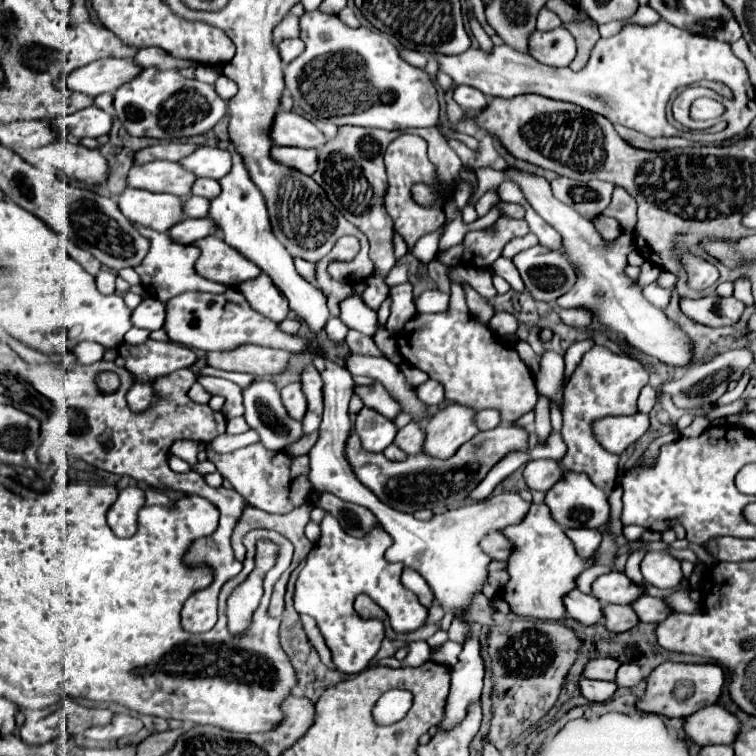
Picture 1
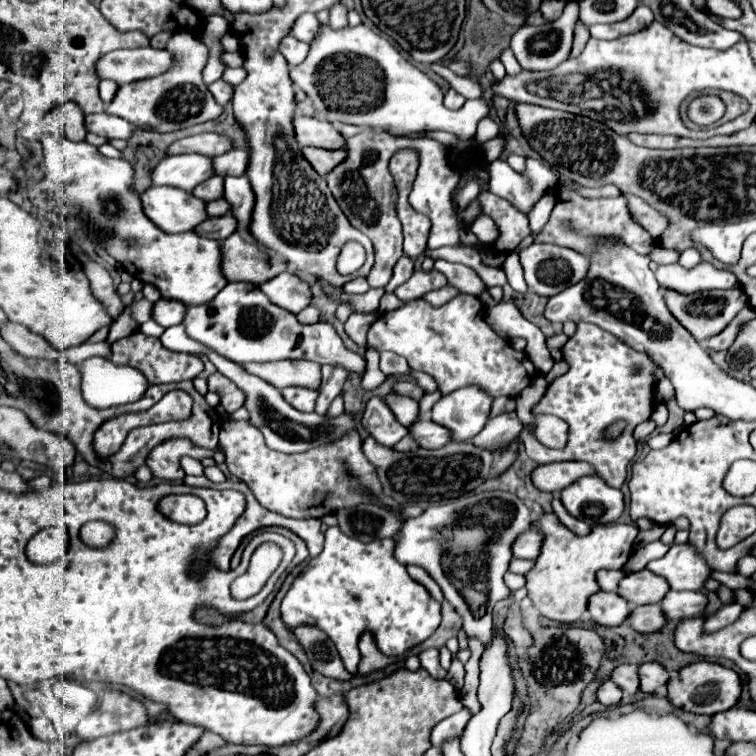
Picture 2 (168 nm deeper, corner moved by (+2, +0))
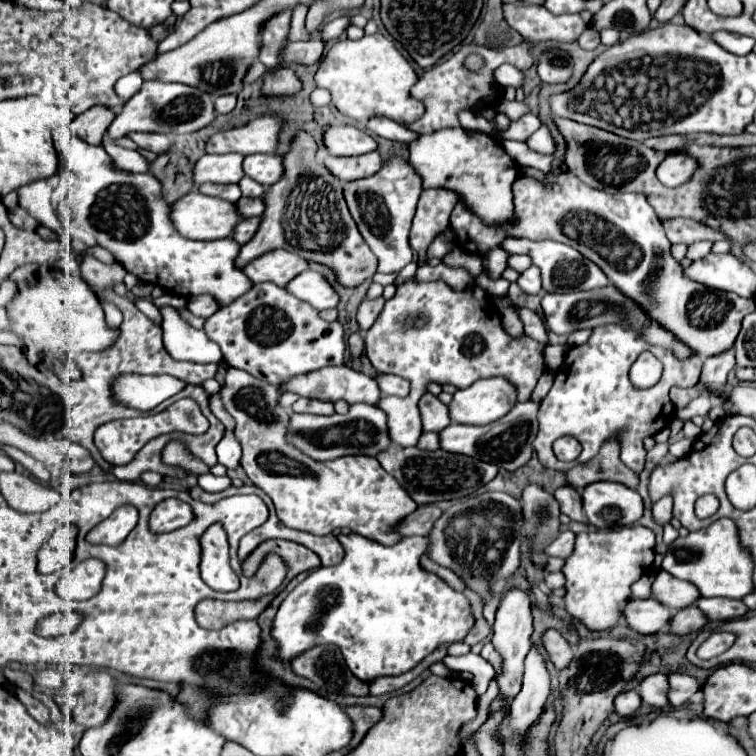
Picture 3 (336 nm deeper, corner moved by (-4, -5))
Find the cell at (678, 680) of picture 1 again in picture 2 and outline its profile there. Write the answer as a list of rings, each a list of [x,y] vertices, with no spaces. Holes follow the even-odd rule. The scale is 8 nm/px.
[[[695,662],[685,666],[679,676],[673,676],[669,680],[669,700],[679,706],[685,708],[687,712],[693,714],[717,714],[723,710],[733,708],[739,698],[741,698],[743,686],[741,686],[741,678],[735,670],[725,668],[721,664],[715,662]]]

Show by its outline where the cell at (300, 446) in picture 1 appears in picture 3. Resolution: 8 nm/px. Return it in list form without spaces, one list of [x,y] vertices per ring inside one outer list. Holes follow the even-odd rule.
[[[339,365],[339,367],[325,367],[325,369],[317,369],[311,373],[303,373],[297,377],[287,379],[285,383],[279,385],[281,391],[289,391],[289,393],[297,393],[299,397],[313,397],[313,399],[321,399],[321,401],[337,401],[343,399],[349,405],[353,403],[369,403],[369,405],[377,405],[381,391],[377,387],[377,381],[347,367],[347,365]]]

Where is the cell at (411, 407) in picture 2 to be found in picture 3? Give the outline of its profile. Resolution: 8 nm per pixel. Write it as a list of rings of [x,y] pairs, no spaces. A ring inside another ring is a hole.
[[[425,393],[425,397],[419,399],[419,413],[423,431],[441,431],[445,425],[449,425],[449,411],[447,405],[443,405],[435,395]]]

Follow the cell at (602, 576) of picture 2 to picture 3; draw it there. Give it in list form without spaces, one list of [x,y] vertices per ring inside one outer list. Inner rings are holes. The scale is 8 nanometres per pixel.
[[[645,573],[641,579],[637,579],[631,585],[631,597],[649,597],[651,595],[651,583],[653,583],[653,573]]]

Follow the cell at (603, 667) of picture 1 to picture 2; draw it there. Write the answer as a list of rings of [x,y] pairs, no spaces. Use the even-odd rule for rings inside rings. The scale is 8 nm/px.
[[[623,664],[623,666],[617,666],[611,680],[627,694],[637,694],[639,692],[639,672],[637,672],[637,666],[635,664]]]

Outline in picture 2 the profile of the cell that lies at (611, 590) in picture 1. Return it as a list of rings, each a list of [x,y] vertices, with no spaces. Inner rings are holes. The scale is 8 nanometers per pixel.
[[[647,568],[635,574],[627,574],[621,584],[619,584],[619,594],[629,600],[629,604],[641,606],[641,604],[659,604],[659,600],[663,600],[663,596],[669,592],[669,584],[667,580],[663,580],[663,576],[655,576],[653,572],[649,572]]]

